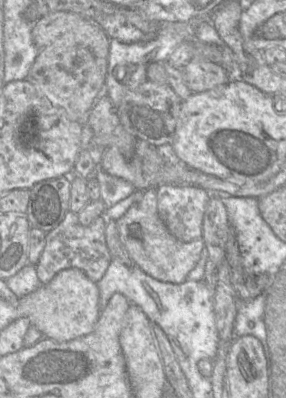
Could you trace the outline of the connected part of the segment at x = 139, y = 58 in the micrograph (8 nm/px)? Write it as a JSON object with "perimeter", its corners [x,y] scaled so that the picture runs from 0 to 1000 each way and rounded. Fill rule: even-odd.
{"perimeter":[[[734,43],[727,48],[710,50],[668,50],[654,55],[598,55],[598,58],[549,58],[552,78],[549,85],[514,103],[476,106],[476,108],[430,108],[406,98],[385,98],[385,118],[381,118],[381,146],[378,146],[378,178],[371,188],[367,204],[367,236],[388,251],[399,271],[409,271],[437,246],[444,236],[472,229],[497,209],[517,204],[514,198],[514,166],[521,158],[535,156],[584,156],[591,141],[605,133],[615,118],[650,103],[668,103],[685,88],[685,70],[696,58],[734,53]]]}

